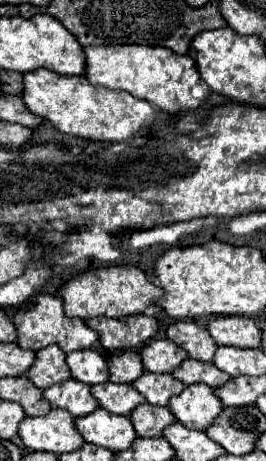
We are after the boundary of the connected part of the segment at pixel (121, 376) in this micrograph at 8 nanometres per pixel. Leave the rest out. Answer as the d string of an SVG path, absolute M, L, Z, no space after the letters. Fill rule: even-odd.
M137 351L113 353L109 357L109 381L111 383L133 383L143 371L145 369Z

